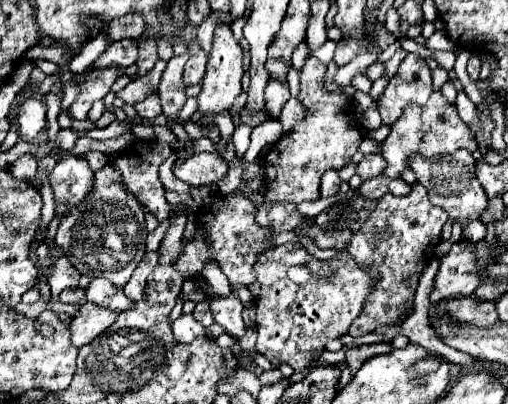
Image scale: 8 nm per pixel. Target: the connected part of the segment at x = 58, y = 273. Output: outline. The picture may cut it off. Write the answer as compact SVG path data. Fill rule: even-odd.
M57 257L53 259L51 265L51 273L49 273L49 285L51 285L51 297L53 301L59 297L59 293L67 287L77 287L77 279L79 279L79 271L71 265L71 261L67 257Z

